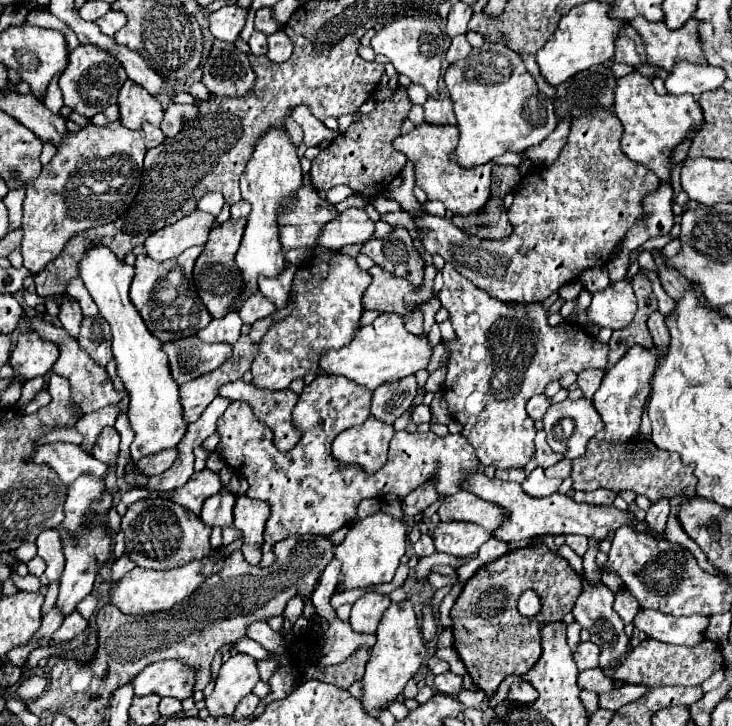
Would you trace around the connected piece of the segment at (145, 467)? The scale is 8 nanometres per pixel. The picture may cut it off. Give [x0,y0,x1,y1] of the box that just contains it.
[137,447,179,477]

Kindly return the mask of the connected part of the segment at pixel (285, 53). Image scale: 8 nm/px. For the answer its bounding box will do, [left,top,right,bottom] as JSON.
[267,29,293,63]

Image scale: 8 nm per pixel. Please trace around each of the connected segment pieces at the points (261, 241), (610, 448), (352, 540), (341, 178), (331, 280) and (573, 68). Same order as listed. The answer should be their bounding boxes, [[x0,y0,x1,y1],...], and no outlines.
[[233,127,301,311],[573,439,695,501],[335,513,407,591],[311,89,413,197],[251,251,371,391],[535,1,623,87]]

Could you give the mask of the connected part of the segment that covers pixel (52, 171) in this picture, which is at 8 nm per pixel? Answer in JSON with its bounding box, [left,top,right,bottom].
[21,121,145,273]

